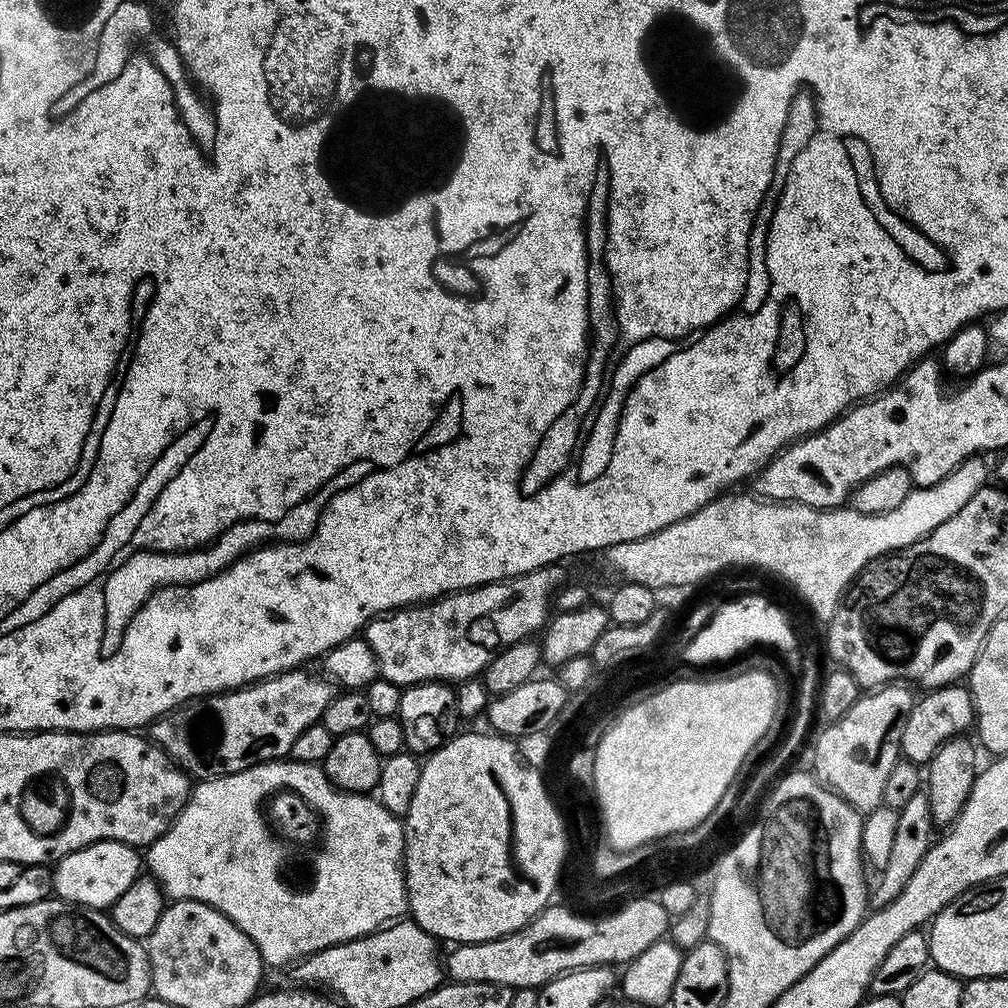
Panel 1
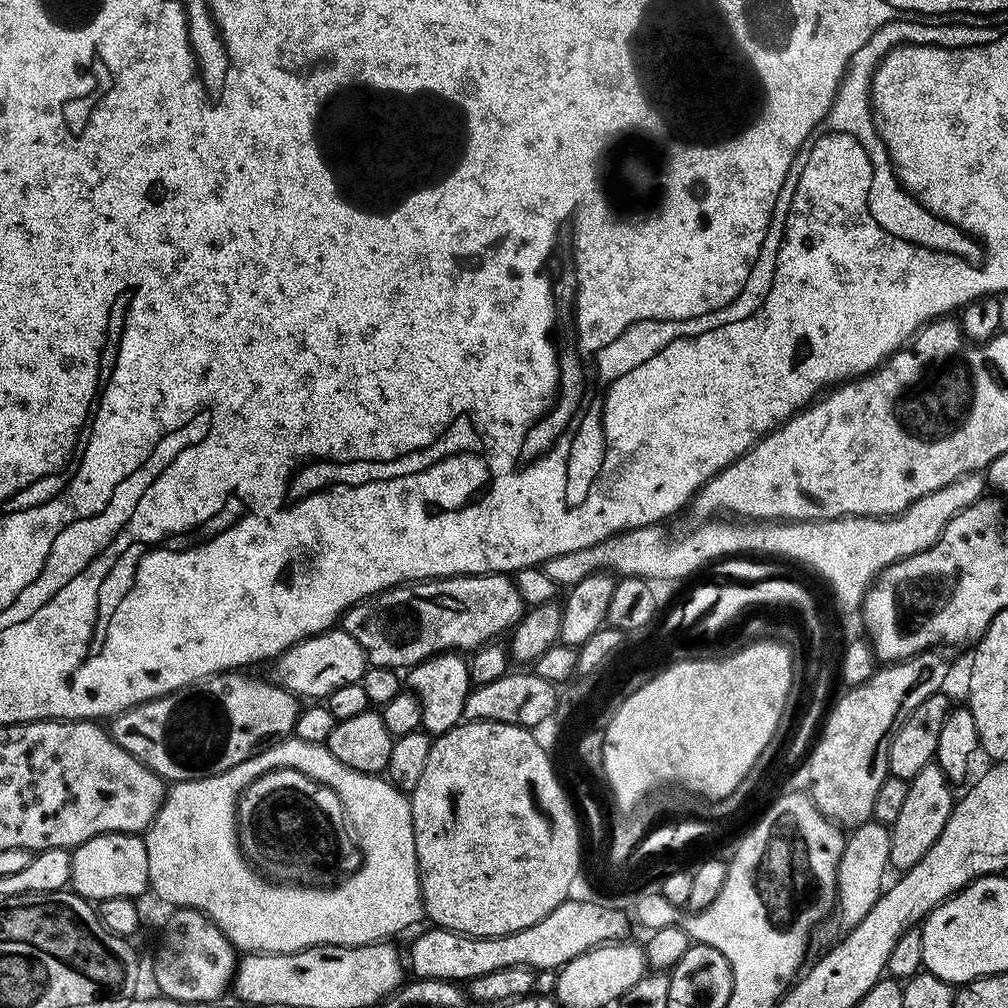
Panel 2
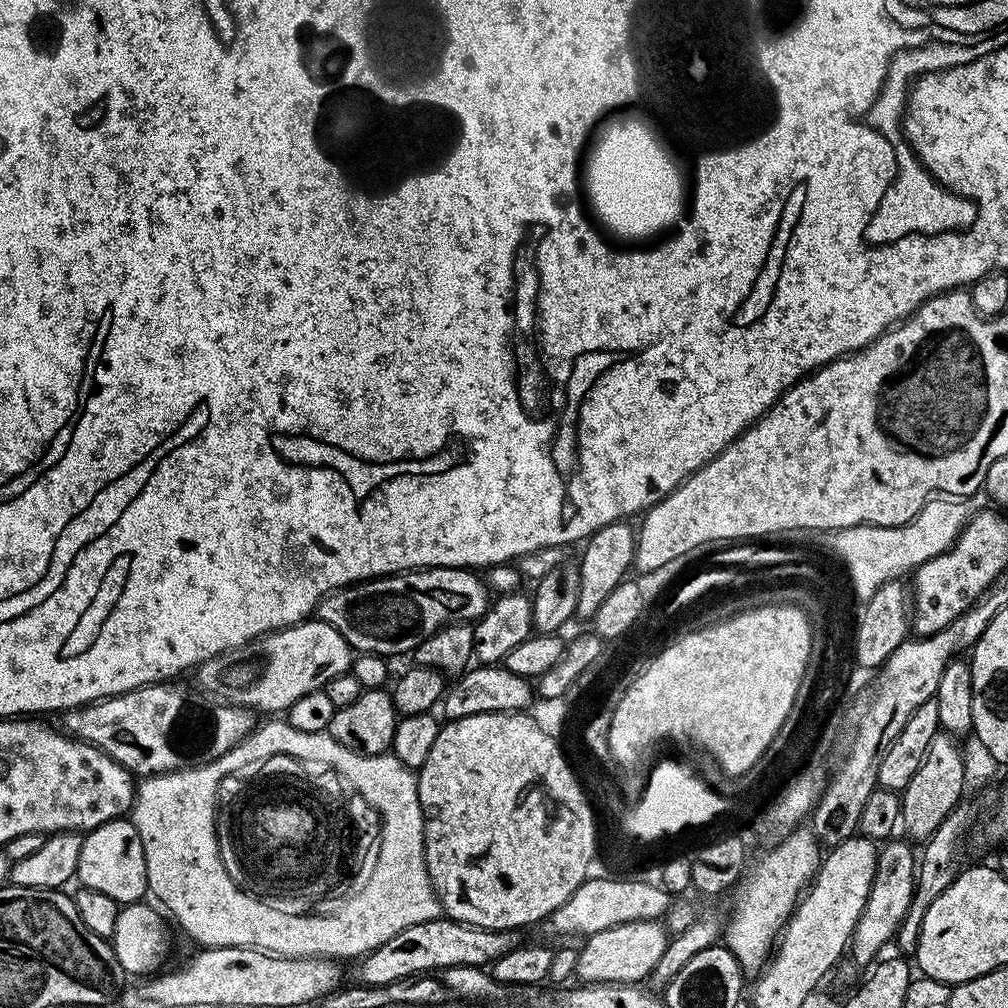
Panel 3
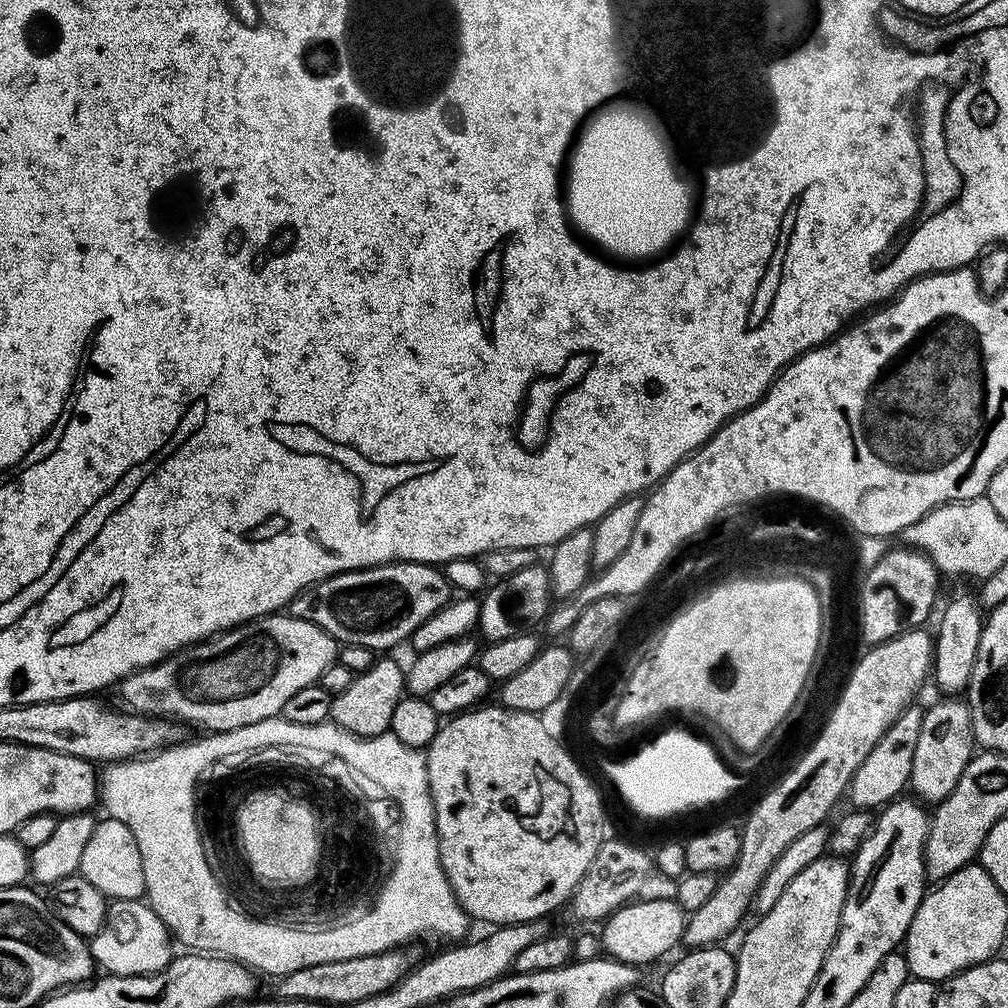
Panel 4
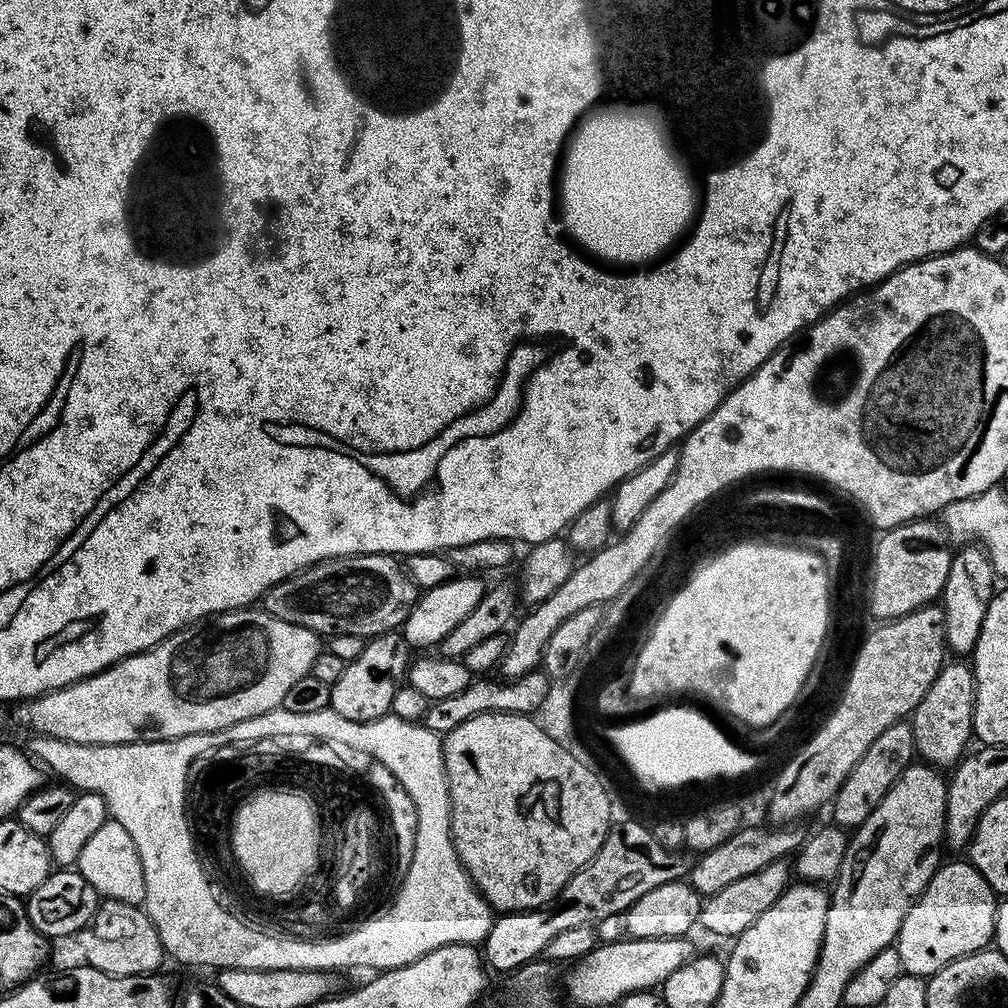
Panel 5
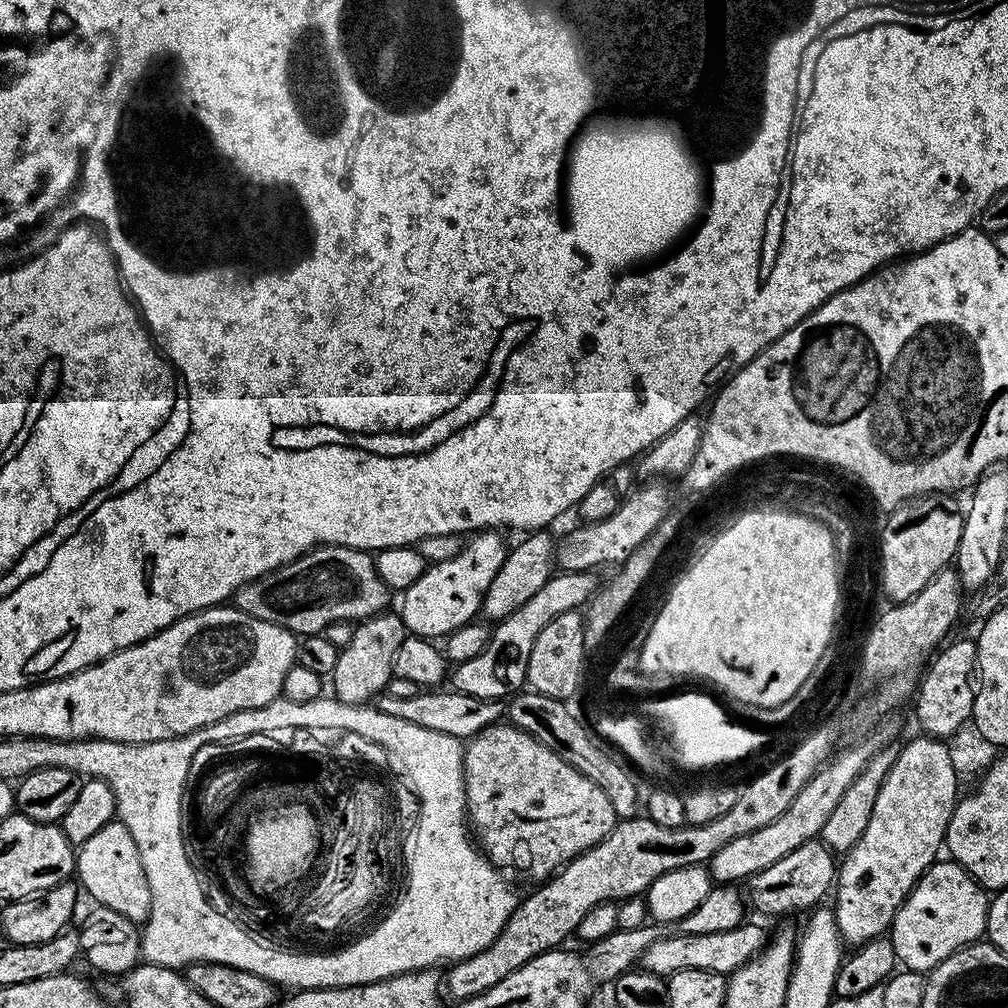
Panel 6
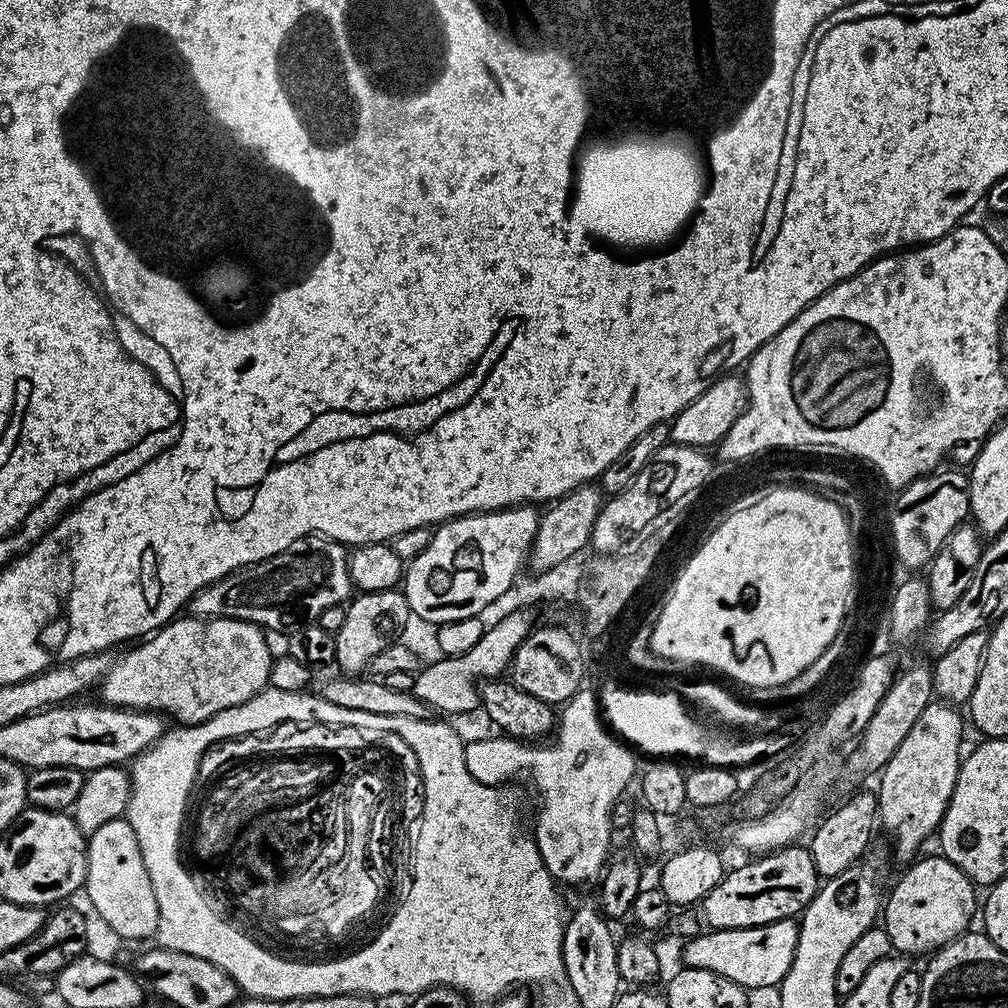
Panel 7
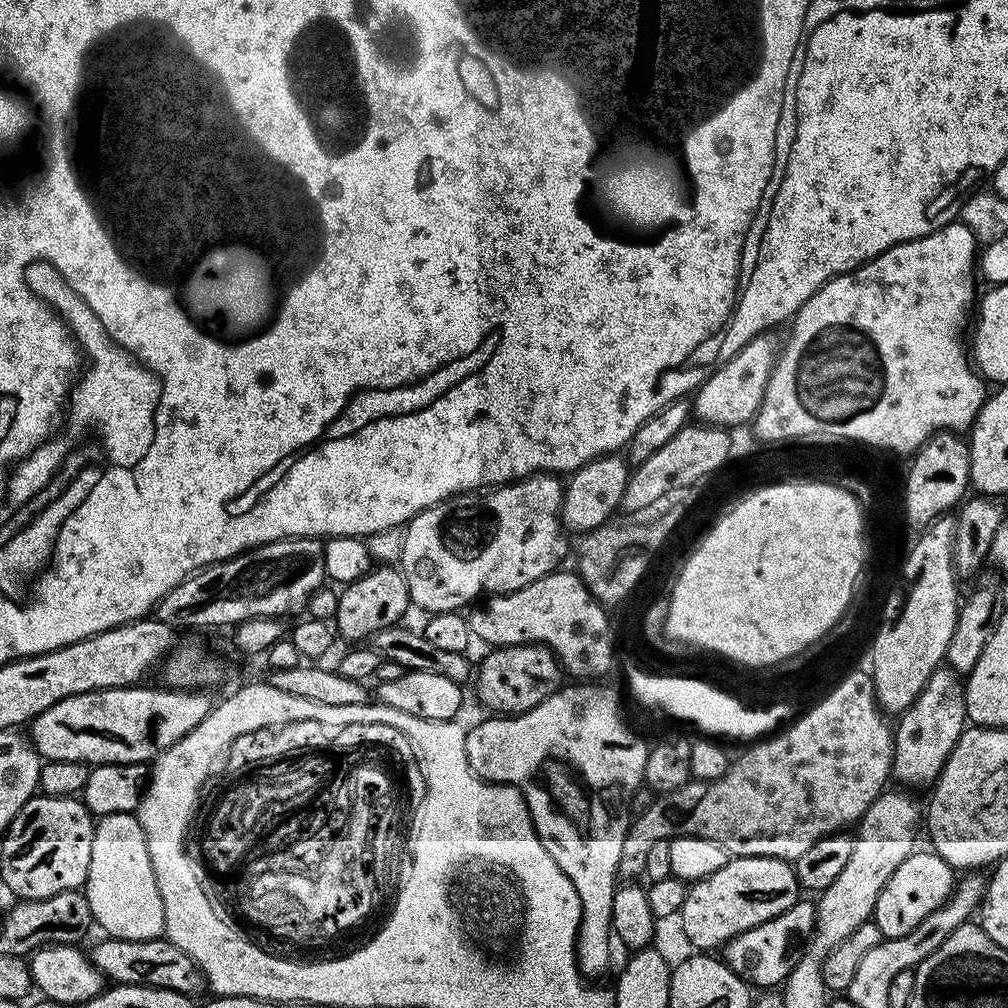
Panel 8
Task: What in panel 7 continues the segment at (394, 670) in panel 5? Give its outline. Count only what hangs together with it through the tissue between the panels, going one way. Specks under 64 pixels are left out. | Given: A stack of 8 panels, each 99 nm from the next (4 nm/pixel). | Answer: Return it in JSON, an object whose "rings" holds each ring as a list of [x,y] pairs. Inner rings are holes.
{"rings":[[[391,591],[365,595],[352,604],[345,614],[345,624],[336,636],[334,665],[336,664],[336,672],[341,676],[341,681],[344,684],[357,684],[359,680],[369,679],[375,673],[372,671],[377,671],[379,667],[380,654],[401,635],[400,627],[403,624],[406,624],[404,605],[400,603],[399,595]]]}

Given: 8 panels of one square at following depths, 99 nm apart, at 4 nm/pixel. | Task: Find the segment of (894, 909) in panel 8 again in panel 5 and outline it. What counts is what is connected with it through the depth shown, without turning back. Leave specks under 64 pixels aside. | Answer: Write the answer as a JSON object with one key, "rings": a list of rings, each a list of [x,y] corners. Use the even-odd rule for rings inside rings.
{"rings":[[[961,860],[953,864],[944,862],[937,867],[923,894],[912,903],[902,922],[894,946],[902,958],[902,969],[909,976],[933,976],[951,960],[971,952],[983,952],[993,943],[997,893],[972,863]]]}

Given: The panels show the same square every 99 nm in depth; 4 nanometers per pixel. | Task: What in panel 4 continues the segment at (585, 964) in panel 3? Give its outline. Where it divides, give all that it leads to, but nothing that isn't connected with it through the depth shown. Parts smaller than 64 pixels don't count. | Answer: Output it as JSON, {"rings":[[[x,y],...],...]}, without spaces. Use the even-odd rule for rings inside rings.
{"rings":[[[633,899],[603,921],[603,951],[611,959],[620,960],[623,964],[643,966],[647,960],[662,959],[675,944],[679,945],[683,941],[686,913],[675,899],[644,899]]]}

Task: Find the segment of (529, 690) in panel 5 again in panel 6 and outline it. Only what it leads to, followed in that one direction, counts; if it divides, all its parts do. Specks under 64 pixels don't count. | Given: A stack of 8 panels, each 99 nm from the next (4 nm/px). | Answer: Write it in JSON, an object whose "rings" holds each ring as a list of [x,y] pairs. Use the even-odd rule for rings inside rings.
{"rings":[[[422,690],[414,694],[414,698],[394,698],[384,694],[379,697],[378,707],[386,714],[394,714],[394,718],[414,722],[414,726],[422,726],[426,730],[438,730],[438,734],[450,734],[461,742],[478,735],[483,728],[491,728],[505,715],[505,705],[499,700],[474,698],[455,690],[440,691],[444,690]]]}

